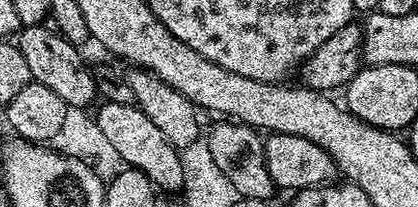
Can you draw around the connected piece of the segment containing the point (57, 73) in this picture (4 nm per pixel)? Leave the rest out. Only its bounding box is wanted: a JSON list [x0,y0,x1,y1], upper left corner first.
[16,25,99,107]

